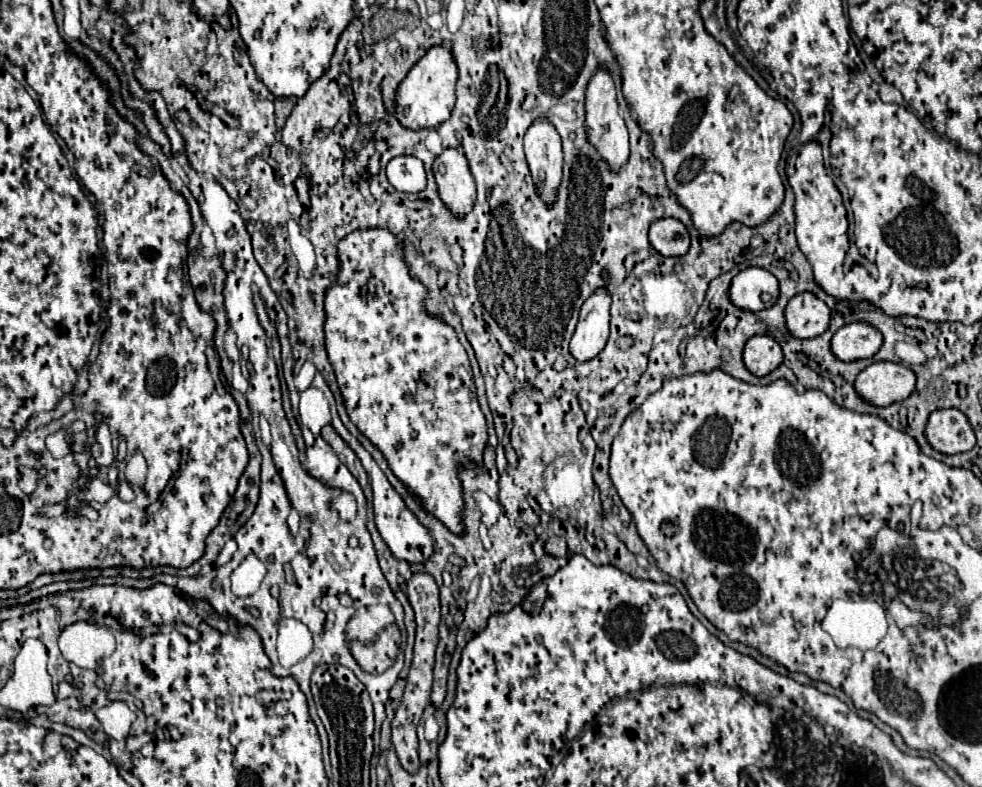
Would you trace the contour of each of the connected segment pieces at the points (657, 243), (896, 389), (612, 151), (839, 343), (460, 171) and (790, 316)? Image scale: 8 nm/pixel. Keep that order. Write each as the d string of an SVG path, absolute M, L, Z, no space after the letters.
M664 218L650 226L650 244L662 256L684 256L690 246L690 236L680 220Z
M874 362L856 378L856 392L874 406L906 400L916 386L916 374L900 362Z
M600 70L592 76L588 90L586 90L586 128L588 128L588 142L596 148L598 156L608 164L612 172L618 172L628 162L628 130L624 120L618 114L616 90L608 72Z
M852 322L852 324L842 326L834 334L832 352L836 354L836 358L844 362L872 358L880 350L882 340L884 338L878 328L864 322Z
M446 148L432 164L438 196L456 218L464 218L476 200L476 184L466 156L458 148Z
M812 292L796 294L786 306L786 324L796 338L820 336L830 324L830 308Z

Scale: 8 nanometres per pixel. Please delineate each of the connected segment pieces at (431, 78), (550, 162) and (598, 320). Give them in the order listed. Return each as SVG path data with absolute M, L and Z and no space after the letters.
M434 46L426 52L426 56L406 74L400 82L394 102L396 102L396 118L408 130L424 130L436 128L446 122L454 108L454 86L456 86L456 64L452 60L452 52L446 46Z
M544 118L536 120L524 136L524 152L538 196L552 206L562 182L562 144L556 128Z
M600 290L596 296L590 296L582 310L576 332L570 340L570 354L578 362L588 362L598 356L598 352L606 346L610 328L610 300L608 292Z

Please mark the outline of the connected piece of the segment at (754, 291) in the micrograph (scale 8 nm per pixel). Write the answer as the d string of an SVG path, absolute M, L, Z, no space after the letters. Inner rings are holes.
M746 268L738 272L730 286L730 300L744 310L758 312L772 308L778 300L778 280L764 268Z

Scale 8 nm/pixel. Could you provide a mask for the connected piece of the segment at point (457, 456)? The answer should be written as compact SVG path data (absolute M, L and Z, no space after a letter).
M372 228L372 230L356 230L352 234L348 234L344 240L340 240L338 244L338 252L340 252L340 274L338 274L338 282L326 292L326 350L328 350L328 358L332 362L340 392L344 396L344 406L346 412L352 420L352 424L384 454L384 458L388 460L390 470L396 474L396 478L400 478L408 490L412 494L416 494L424 508L434 514L438 520L442 520L446 524L448 530L460 534L464 532L464 526L460 524L460 512L464 510L464 500L462 500L462 488L460 488L460 480L456 480L456 464L460 464L460 460L464 460L464 456L472 456L472 460L480 460L480 448L484 448L486 444L486 420L484 414L478 406L478 398L476 398L476 386L474 386L474 376L472 376L472 368L468 362L468 354L462 348L462 344L456 338L456 332L452 326L446 326L440 318L428 316L424 310L424 300L426 300L426 288L414 280L412 276L408 276L408 264L402 260L402 244L396 236L392 236L388 230L380 230L380 228Z

